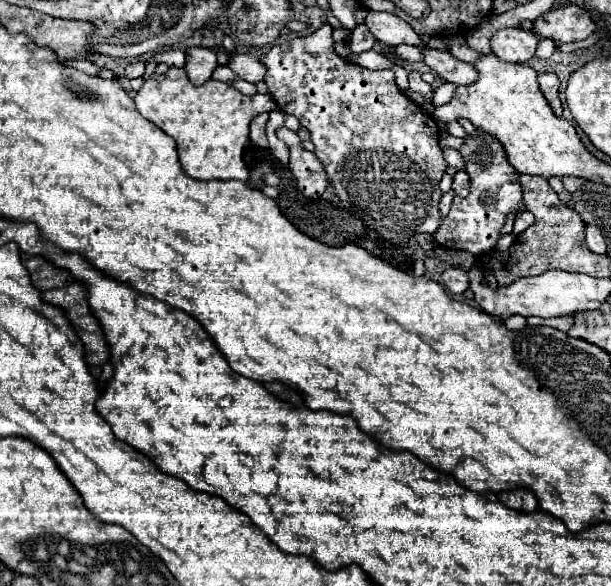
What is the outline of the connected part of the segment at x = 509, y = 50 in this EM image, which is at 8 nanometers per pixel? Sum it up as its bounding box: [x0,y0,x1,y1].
[491,28,539,64]

